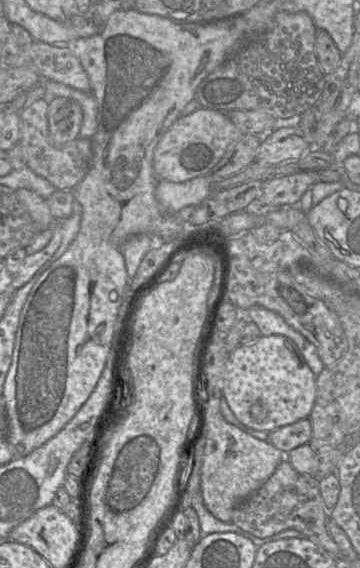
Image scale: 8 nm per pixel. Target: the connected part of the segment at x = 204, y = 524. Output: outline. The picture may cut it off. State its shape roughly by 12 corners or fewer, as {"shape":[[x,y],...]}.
{"shape":[[199,492],[192,500],[202,535],[233,532],[257,547],[284,538],[302,538],[294,529],[258,538],[232,523],[215,518],[205,507]]}

